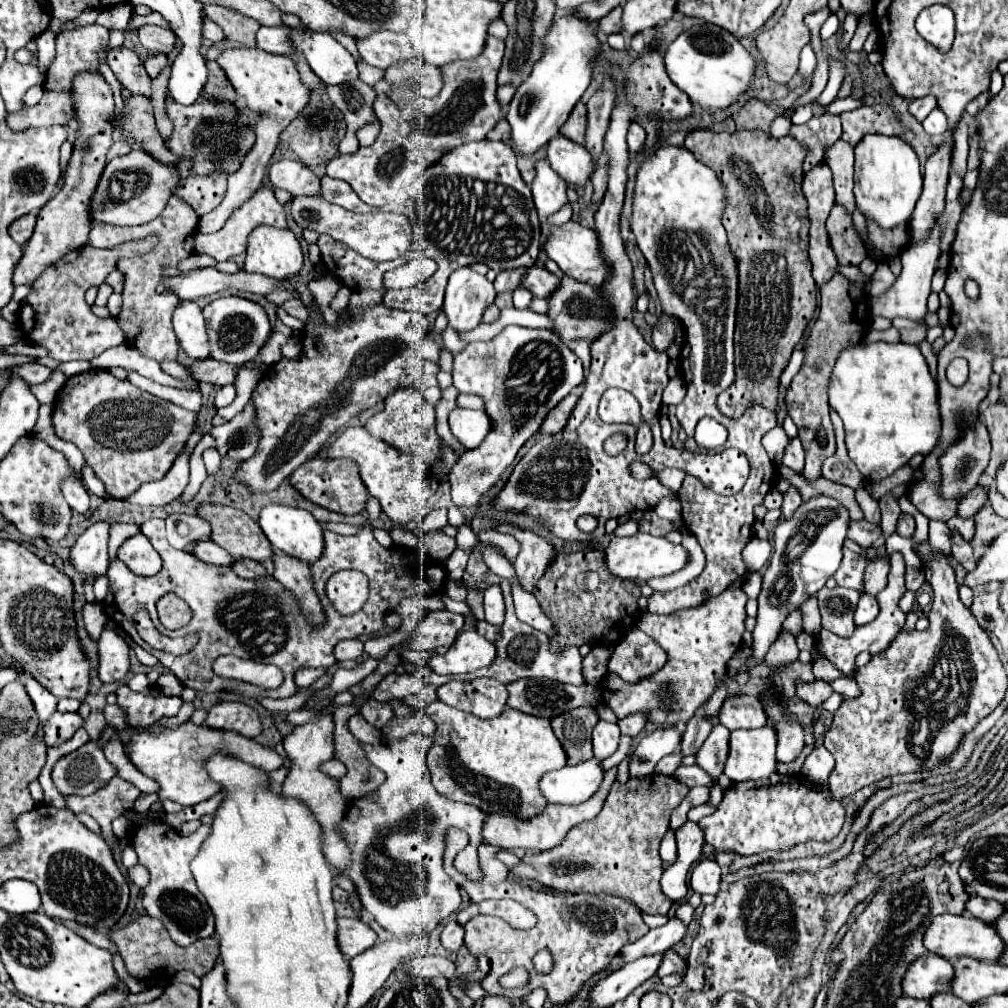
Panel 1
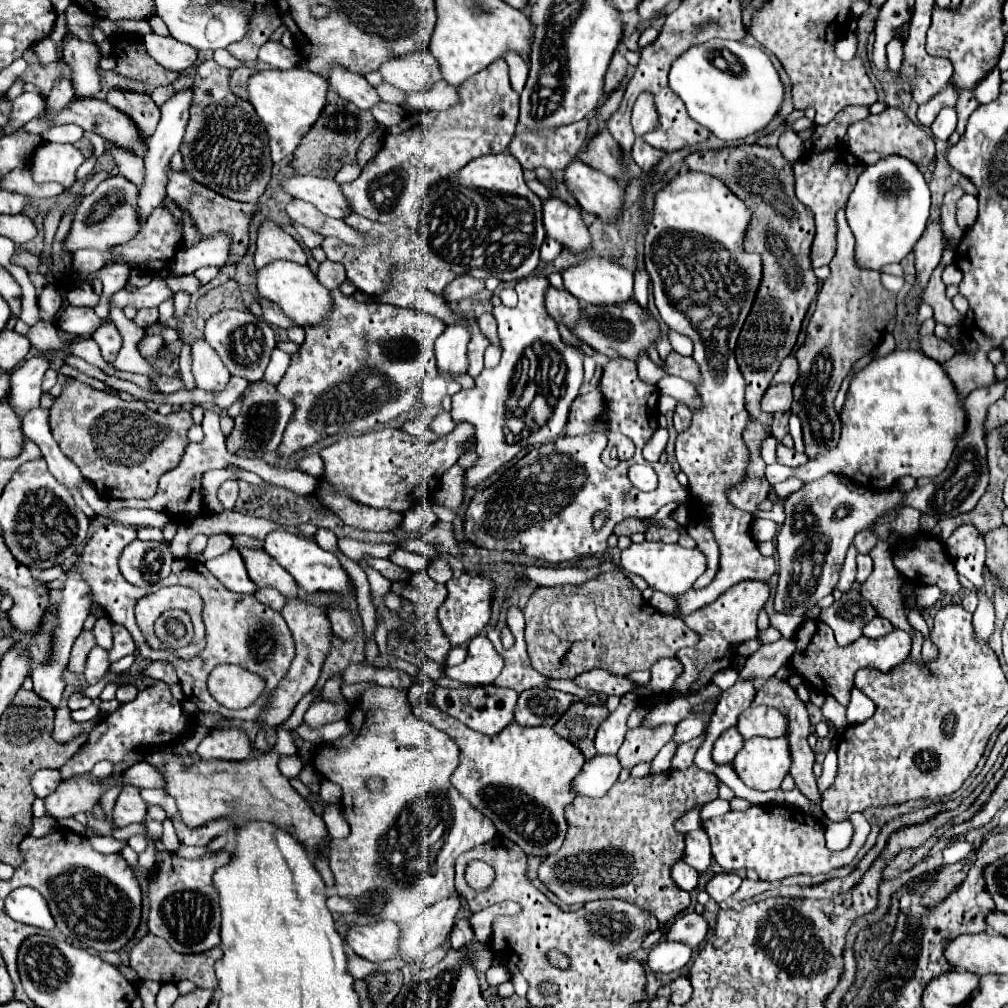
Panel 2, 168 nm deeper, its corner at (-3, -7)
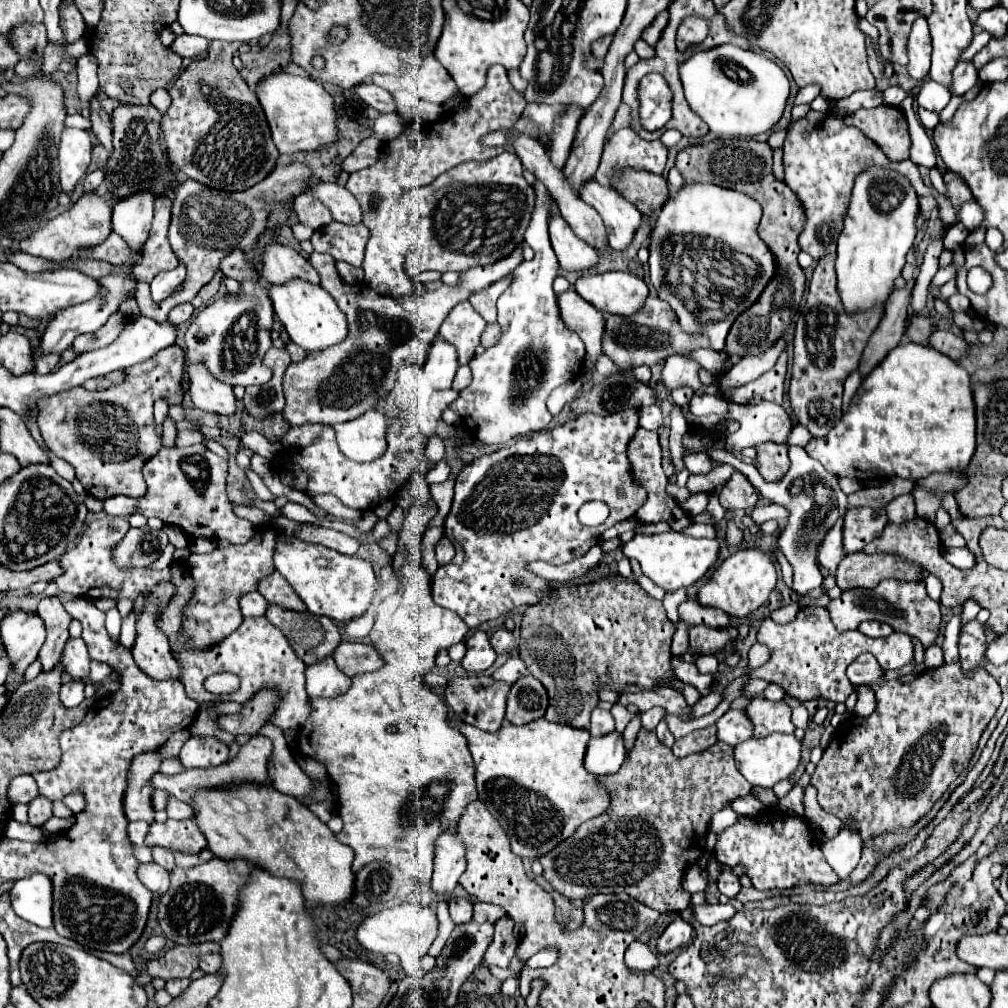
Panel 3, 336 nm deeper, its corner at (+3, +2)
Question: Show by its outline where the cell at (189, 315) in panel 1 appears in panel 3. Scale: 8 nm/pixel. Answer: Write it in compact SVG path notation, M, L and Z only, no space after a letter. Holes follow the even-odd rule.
M202 363L190 367L190 399L194 407L214 413L214 415L226 415L232 417L236 413L236 397L232 393L232 387L226 387L226 383L220 383L214 379Z

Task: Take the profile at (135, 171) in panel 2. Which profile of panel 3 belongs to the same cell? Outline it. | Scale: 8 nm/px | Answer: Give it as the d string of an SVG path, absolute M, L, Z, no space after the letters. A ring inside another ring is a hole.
M96 95L90 103L90 121L92 121L92 131L98 137L98 141L112 153L112 123L110 123L108 113L96 101Z

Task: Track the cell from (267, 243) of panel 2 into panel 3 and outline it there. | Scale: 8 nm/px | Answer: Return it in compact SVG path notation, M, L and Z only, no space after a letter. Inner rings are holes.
M272 243L266 247L262 257L262 275L274 285L288 283L290 279L306 279L308 283L320 285L320 275L308 259L282 243Z

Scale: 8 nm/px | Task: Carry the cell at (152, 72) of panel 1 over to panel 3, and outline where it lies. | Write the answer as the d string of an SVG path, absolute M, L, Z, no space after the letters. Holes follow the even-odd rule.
M156 89L154 93L152 93L152 97L150 97L150 103L160 111L160 113L166 113L168 111L168 107L170 107L170 95L168 95L168 91L166 89Z

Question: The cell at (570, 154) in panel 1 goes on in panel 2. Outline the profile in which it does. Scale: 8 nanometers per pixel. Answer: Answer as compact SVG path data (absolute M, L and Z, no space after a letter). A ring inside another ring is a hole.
M574 158L564 170L564 184L572 198L584 208L600 216L602 220L614 220L620 214L624 202L624 188L616 180L588 168L578 158Z

